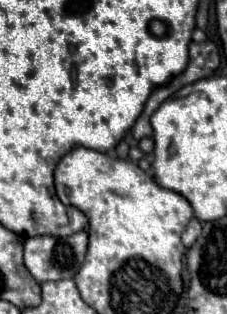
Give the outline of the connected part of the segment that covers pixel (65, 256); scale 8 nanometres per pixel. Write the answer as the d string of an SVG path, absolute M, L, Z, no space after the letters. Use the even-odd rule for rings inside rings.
M75 233L71 237L29 237L25 239L25 267L35 281L59 281L75 277L85 261L87 233Z

